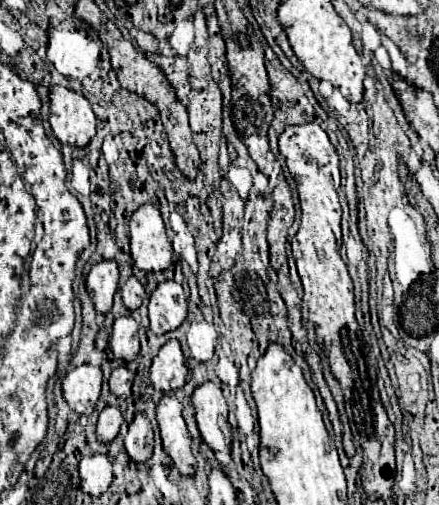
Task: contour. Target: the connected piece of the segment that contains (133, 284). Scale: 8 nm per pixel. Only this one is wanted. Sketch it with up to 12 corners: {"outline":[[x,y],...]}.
{"outline":[[128,277],[120,289],[124,305],[138,309],[146,295],[136,277]]}

